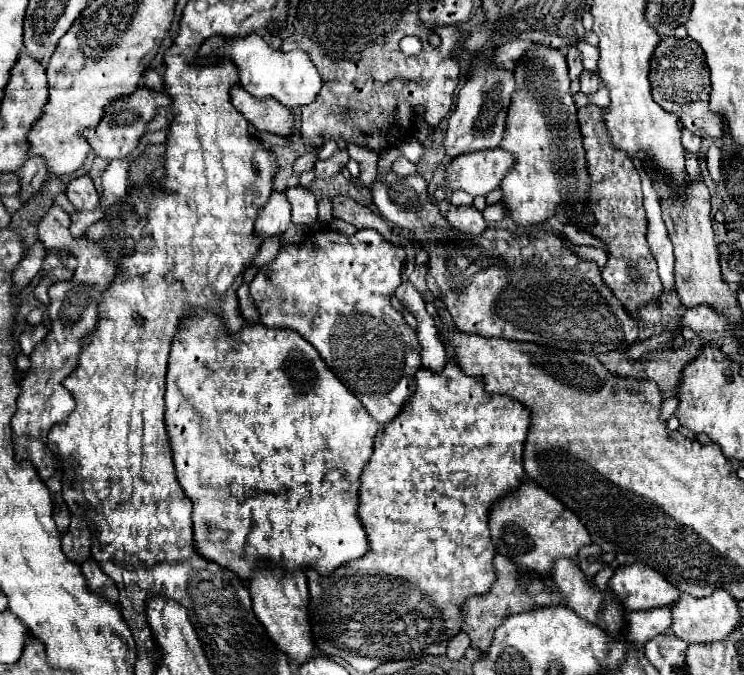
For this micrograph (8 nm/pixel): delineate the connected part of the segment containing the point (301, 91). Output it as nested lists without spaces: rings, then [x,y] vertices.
[[[250,35],[250,37],[234,39],[234,41],[228,41],[224,37],[214,37],[204,43],[204,47],[200,49],[200,55],[212,53],[212,51],[222,53],[224,57],[230,57],[234,61],[234,65],[240,71],[240,85],[250,95],[254,95],[258,99],[274,97],[284,107],[298,109],[298,107],[304,107],[304,105],[316,101],[316,97],[322,89],[322,77],[316,71],[308,53],[304,53],[304,51],[290,51],[290,53],[276,51],[262,39],[262,35]]]

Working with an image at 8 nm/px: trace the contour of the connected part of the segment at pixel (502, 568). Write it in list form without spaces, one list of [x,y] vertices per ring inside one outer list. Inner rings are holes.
[[[500,553],[494,557],[494,569],[496,569],[496,583],[494,583],[492,591],[488,595],[474,595],[462,605],[462,623],[464,623],[462,631],[470,637],[472,647],[476,647],[480,651],[488,649],[488,645],[492,643],[492,633],[504,621],[504,617],[514,615],[514,613],[522,613],[522,611],[530,611],[534,607],[558,605],[562,601],[560,593],[548,591],[542,585],[542,581],[536,581],[536,579],[530,581],[528,591],[524,591],[522,585],[518,583],[518,577],[516,577],[516,565]]]

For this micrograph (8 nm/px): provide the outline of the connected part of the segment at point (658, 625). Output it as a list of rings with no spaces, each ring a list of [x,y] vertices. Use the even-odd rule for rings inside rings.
[[[670,605],[664,609],[648,609],[648,613],[628,613],[628,625],[626,625],[626,639],[642,645],[644,641],[650,641],[650,637],[656,637],[670,629],[672,615]]]

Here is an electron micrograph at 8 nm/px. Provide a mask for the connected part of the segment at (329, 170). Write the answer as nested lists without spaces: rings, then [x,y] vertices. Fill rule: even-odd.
[[[336,149],[330,159],[324,159],[324,161],[318,161],[316,163],[316,167],[314,167],[316,169],[316,177],[328,179],[328,177],[338,175],[346,167],[348,159],[350,157],[348,157],[348,151],[346,149]]]

